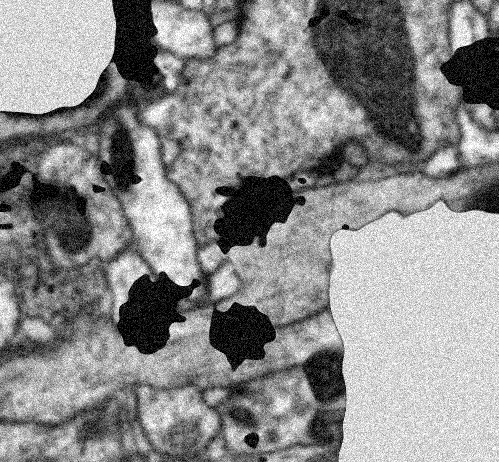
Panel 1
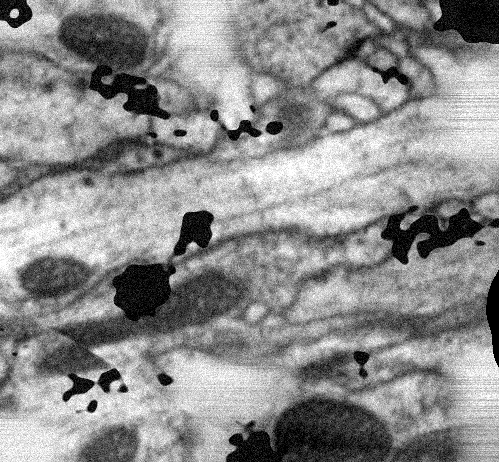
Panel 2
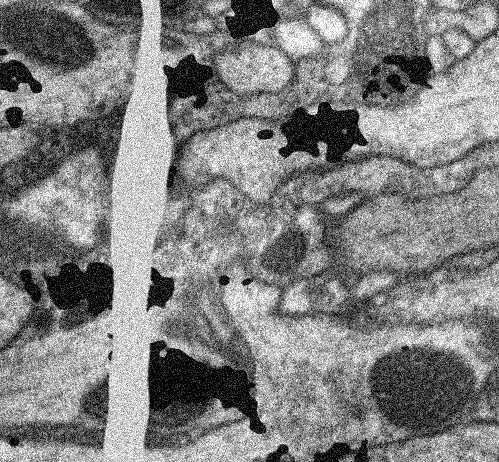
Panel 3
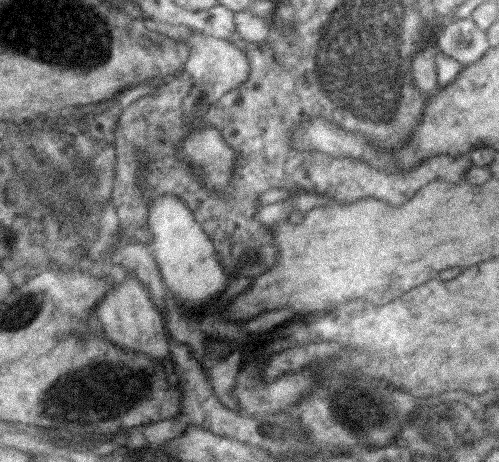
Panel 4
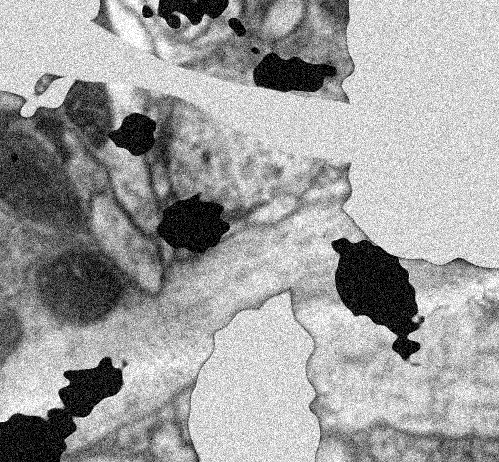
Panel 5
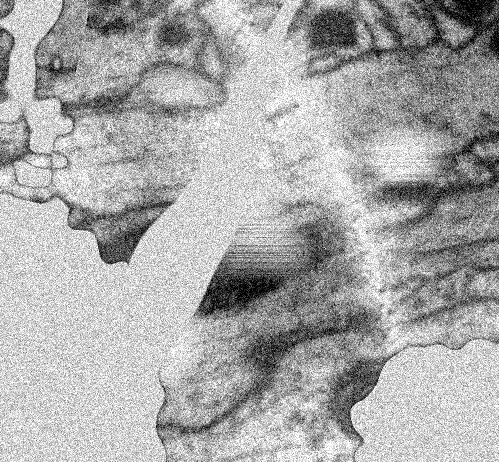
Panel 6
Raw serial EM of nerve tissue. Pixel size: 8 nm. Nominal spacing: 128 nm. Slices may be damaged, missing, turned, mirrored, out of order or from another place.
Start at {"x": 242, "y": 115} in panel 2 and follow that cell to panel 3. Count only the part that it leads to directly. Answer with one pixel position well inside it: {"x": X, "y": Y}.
{"x": 301, "y": 43}

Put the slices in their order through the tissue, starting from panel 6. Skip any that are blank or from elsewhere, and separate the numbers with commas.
6, 2, 3, 4, 1, 5

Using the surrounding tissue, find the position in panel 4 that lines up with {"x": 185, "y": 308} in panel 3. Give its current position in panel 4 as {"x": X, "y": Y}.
{"x": 134, "y": 308}

